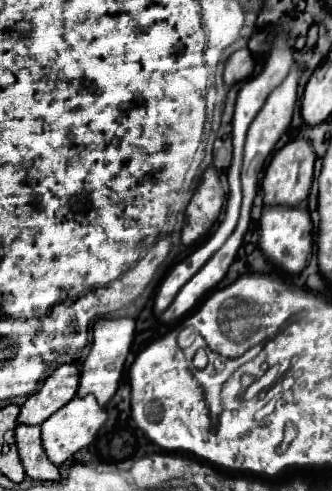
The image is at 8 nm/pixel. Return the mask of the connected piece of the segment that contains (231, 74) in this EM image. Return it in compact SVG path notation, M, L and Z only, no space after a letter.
M248 48L236 50L224 64L224 82L228 86L242 82L252 74L252 70L254 70L254 60L252 60L250 50Z

